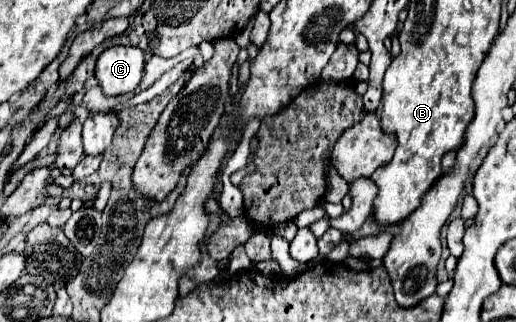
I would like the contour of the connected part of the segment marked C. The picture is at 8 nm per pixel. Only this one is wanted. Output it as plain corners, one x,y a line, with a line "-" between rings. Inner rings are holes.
109,47
95,67
99,87
107,97
133,93
143,75
143,51
137,47

